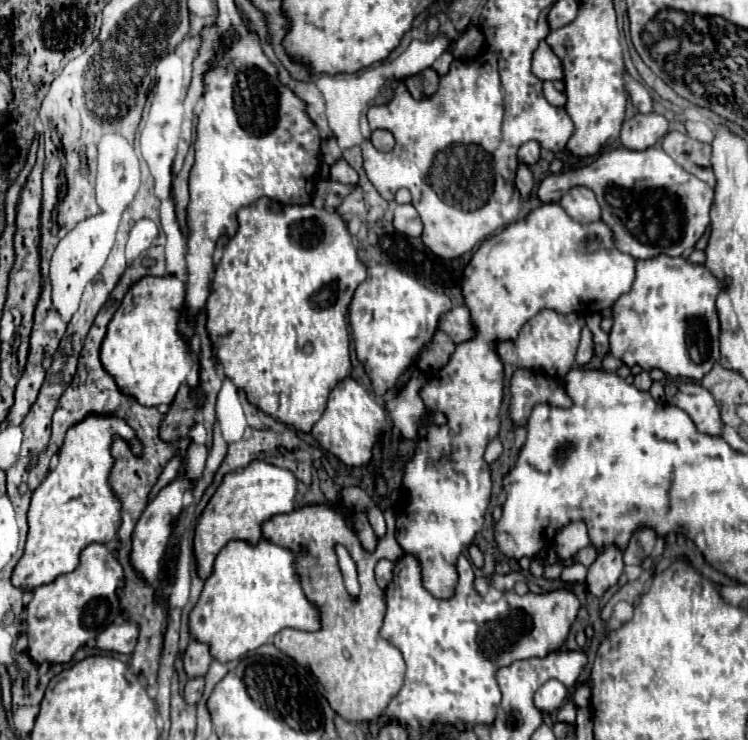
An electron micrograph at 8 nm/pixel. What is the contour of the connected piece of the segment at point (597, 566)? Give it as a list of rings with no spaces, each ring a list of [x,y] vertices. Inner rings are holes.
[[[612,544],[612,546],[606,546],[596,562],[588,568],[588,576],[586,576],[586,582],[588,582],[588,590],[596,596],[602,596],[612,584],[618,582],[620,574],[622,574],[622,568],[624,568],[624,562],[622,562],[622,550]]]

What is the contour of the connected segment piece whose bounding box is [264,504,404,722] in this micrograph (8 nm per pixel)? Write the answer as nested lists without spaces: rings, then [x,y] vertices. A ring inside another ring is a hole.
[[[322,504],[322,506],[306,506],[300,510],[294,510],[290,514],[280,514],[274,516],[272,520],[268,520],[264,524],[264,536],[284,548],[292,548],[294,552],[300,554],[300,550],[306,550],[306,556],[302,556],[298,560],[298,572],[302,578],[302,586],[306,596],[322,610],[322,620],[324,626],[320,632],[302,632],[302,630],[282,630],[274,636],[274,646],[278,650],[282,650],[284,654],[288,654],[290,658],[294,658],[300,666],[308,666],[312,670],[312,674],[318,680],[318,686],[322,688],[326,700],[330,702],[330,706],[344,718],[350,722],[362,722],[362,720],[374,720],[378,718],[388,702],[396,696],[396,692],[402,688],[404,682],[404,660],[402,654],[396,646],[392,646],[388,640],[384,640],[380,636],[380,628],[384,622],[384,614],[386,614],[386,600],[384,600],[384,590],[376,584],[374,578],[374,566],[378,560],[386,558],[392,562],[398,561],[404,550],[400,548],[400,544],[396,542],[396,515],[393,509],[383,510],[384,518],[387,525],[386,538],[382,538],[378,542],[378,548],[370,554],[360,546],[360,540],[356,536],[356,532],[348,526],[348,522],[344,520],[344,516],[340,516],[338,512],[334,512],[332,506]],[[334,544],[344,544],[352,558],[358,564],[358,580],[360,580],[360,598],[352,600],[342,584],[342,576],[338,570],[338,562],[336,562],[336,554],[334,554]]]

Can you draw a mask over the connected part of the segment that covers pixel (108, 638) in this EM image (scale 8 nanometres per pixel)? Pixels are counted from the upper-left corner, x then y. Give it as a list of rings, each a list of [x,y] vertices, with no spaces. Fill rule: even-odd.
[[[124,620],[124,622],[112,624],[104,632],[100,632],[100,636],[96,638],[96,644],[98,644],[98,648],[108,650],[108,652],[132,654],[138,644],[138,634],[140,634],[140,626],[136,622]]]

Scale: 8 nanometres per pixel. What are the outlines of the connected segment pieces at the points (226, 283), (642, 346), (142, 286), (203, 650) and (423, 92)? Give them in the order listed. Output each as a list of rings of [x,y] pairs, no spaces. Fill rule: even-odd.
[[[260,198],[256,204],[246,206],[238,212],[238,232],[236,236],[226,244],[224,254],[220,264],[216,266],[216,276],[212,280],[212,292],[206,302],[206,314],[208,314],[208,334],[214,344],[214,354],[222,362],[226,376],[248,394],[248,400],[258,406],[260,410],[272,414],[276,420],[290,424],[296,430],[310,432],[310,428],[320,420],[324,414],[328,396],[332,388],[342,382],[344,378],[352,376],[352,362],[350,362],[350,334],[346,332],[346,310],[348,304],[352,302],[352,296],[358,288],[358,284],[366,278],[366,264],[358,256],[358,244],[354,236],[348,232],[346,222],[338,212],[326,212],[324,208],[314,208],[312,204],[308,206],[290,206],[290,204],[280,204],[268,198]]]
[[[654,256],[652,260],[638,260],[636,262],[636,280],[632,290],[620,296],[614,304],[614,326],[610,330],[610,354],[620,358],[626,366],[638,364],[642,370],[650,372],[654,368],[666,372],[668,376],[682,376],[682,378],[704,378],[712,366],[720,358],[718,350],[718,314],[716,314],[716,296],[720,292],[718,280],[702,266],[690,264],[684,258],[672,256]]]
[[[146,276],[128,290],[112,322],[108,324],[108,332],[100,350],[102,364],[116,378],[120,390],[124,394],[134,396],[144,406],[172,404],[178,388],[184,384],[186,376],[190,374],[196,362],[194,350],[188,338],[180,330],[180,318],[184,312],[186,312],[186,284],[182,280],[178,280],[176,276],[164,276],[164,278]]]
[[[190,640],[186,654],[184,654],[184,670],[188,674],[188,678],[194,676],[204,676],[208,666],[212,662],[212,654],[210,654],[210,646],[198,640]]]
[[[426,68],[424,72],[420,72],[416,76],[408,76],[404,80],[404,84],[406,84],[408,92],[412,94],[412,98],[422,100],[422,98],[432,96],[438,90],[438,74],[432,68]]]

